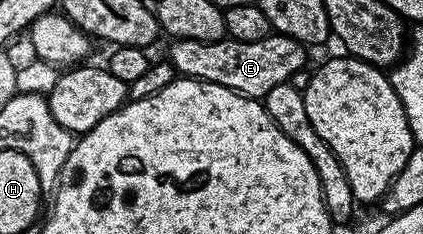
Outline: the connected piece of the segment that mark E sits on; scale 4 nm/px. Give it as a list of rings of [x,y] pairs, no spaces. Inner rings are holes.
[[[272,32],[264,40],[255,40],[253,44],[223,40],[220,42],[201,42],[200,40],[171,41],[168,61],[179,75],[197,78],[200,82],[220,84],[224,88],[243,94],[246,98],[265,99],[276,84],[289,82],[292,72],[307,65],[307,47],[290,38],[287,34]]]

